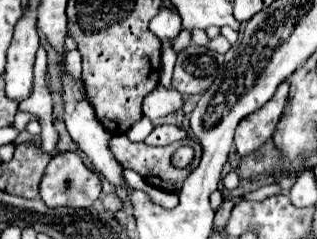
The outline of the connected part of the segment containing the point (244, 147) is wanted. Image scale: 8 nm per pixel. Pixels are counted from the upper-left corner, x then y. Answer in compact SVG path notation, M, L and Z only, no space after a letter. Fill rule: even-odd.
M283 81L277 87L275 95L271 97L271 103L265 103L259 111L253 111L253 115L247 115L247 119L239 121L239 127L235 131L235 147L239 155L253 153L265 141L271 139L285 109L287 93L289 93L289 81Z

